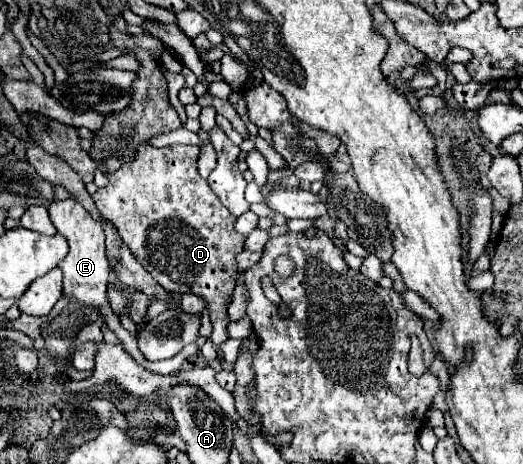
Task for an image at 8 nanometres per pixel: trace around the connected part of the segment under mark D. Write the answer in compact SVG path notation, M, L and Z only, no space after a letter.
M144 143L138 149L138 159L134 163L126 163L126 167L120 167L118 171L108 175L108 185L104 189L98 189L92 199L102 213L102 217L110 219L122 237L122 241L128 245L136 261L170 293L194 293L206 301L206 309L210 313L212 321L212 343L218 347L228 337L228 313L226 307L232 301L232 293L238 279L238 267L236 267L236 255L244 249L244 235L238 235L234 229L234 219L230 219L230 213L226 207L222 207L222 201L214 191L210 191L210 185L206 179L202 179L196 171L200 149L194 145L172 145L172 147L152 147Z

